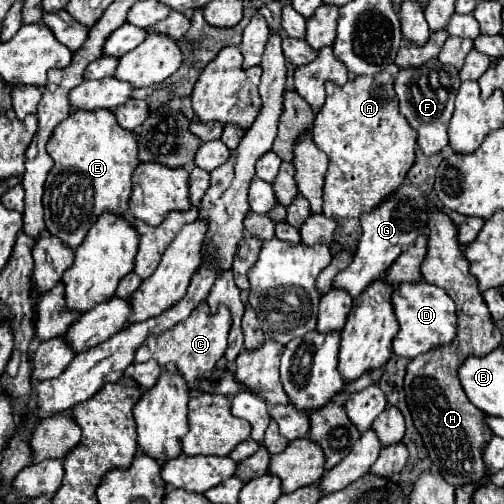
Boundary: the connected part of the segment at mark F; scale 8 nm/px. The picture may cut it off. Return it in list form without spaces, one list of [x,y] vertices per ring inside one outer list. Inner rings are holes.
[[[437,59],[421,65],[419,69],[401,69],[395,77],[395,93],[399,97],[401,115],[417,131],[417,145],[425,155],[437,155],[449,145],[447,125],[453,115],[453,101],[459,91],[459,71],[451,65],[443,65]]]

